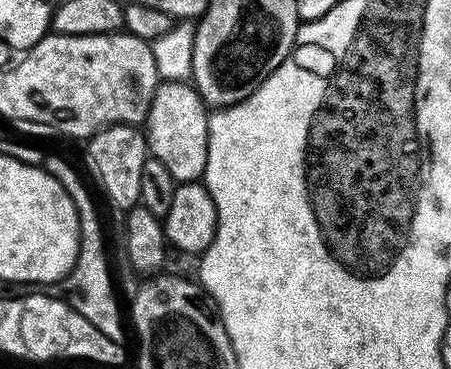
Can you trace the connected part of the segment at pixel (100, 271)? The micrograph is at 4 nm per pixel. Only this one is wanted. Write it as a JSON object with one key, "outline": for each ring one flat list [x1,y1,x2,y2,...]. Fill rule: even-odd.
{"outline":[[52,154,43,159,42,169,50,176,54,176,54,180,58,180,58,184,62,184,62,188,66,188,66,192,70,196,70,200,74,200,74,208,78,212,78,220,80,221,80,247,78,248,78,256,74,268,69,273,72,280,72,299,76,304,82,304,82,316,86,316,86,320,90,320,90,324,95,324,102,316,112,316,112,314,122,314,122,306,116,303,116,294,112,291,112,278,108,275,108,250,104,247,104,230,100,227,100,214,96,211,96,202,92,199,92,194,88,191,86,183,80,179,80,174,67,162,64,158]]}

